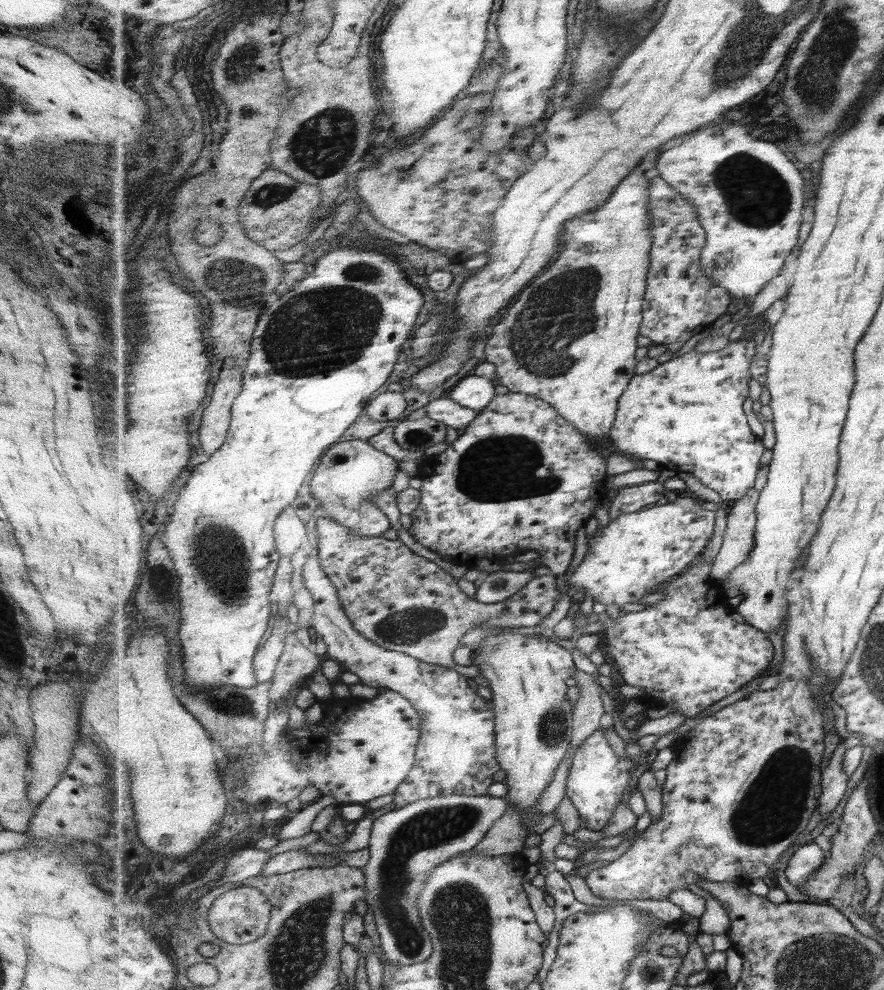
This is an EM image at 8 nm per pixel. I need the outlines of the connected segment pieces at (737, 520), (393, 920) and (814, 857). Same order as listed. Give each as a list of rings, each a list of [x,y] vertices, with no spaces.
[[[751,489],[743,498],[732,502],[727,510],[723,543],[711,570],[713,579],[723,582],[731,576],[733,570],[741,568],[741,564],[747,564],[755,546],[757,500],[759,490]]]
[[[453,794],[420,800],[403,808],[393,809],[374,820],[369,845],[370,859],[364,866],[364,902],[367,910],[375,915],[381,951],[386,960],[394,964],[417,964],[425,962],[434,954],[434,940],[426,930],[419,912],[418,900],[434,868],[463,852],[477,847],[499,819],[504,817],[510,804],[506,797],[469,796]]]
[[[813,841],[799,847],[789,859],[786,877],[797,887],[804,885],[808,878],[824,865],[826,854],[823,848]]]

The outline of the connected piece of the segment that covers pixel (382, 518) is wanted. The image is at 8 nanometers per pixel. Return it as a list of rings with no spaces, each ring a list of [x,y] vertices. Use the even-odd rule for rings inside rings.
[[[348,440],[335,443],[318,463],[318,467],[309,483],[309,492],[317,501],[317,517],[331,517],[342,525],[347,525],[351,532],[359,536],[382,537],[391,528],[391,519],[379,510],[372,502],[375,493],[387,490],[393,486],[393,478],[399,470],[399,463],[395,458],[377,450],[369,441]]]

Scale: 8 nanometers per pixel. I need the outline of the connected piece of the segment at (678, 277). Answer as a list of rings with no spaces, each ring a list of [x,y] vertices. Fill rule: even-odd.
[[[656,173],[651,175],[650,193],[649,222],[654,234],[654,247],[650,254],[650,276],[648,276],[646,300],[643,303],[641,335],[655,343],[671,344],[689,340],[710,327],[719,316],[729,312],[732,296],[722,286],[715,286],[712,278],[703,272],[700,258],[707,237],[706,230],[699,221],[699,210],[691,206],[682,194]]]

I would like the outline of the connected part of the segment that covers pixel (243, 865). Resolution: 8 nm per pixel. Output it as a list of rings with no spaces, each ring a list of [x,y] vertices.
[[[255,847],[236,850],[228,860],[222,875],[216,880],[215,886],[229,882],[239,884],[245,879],[259,875],[264,864],[271,858],[267,851]]]

